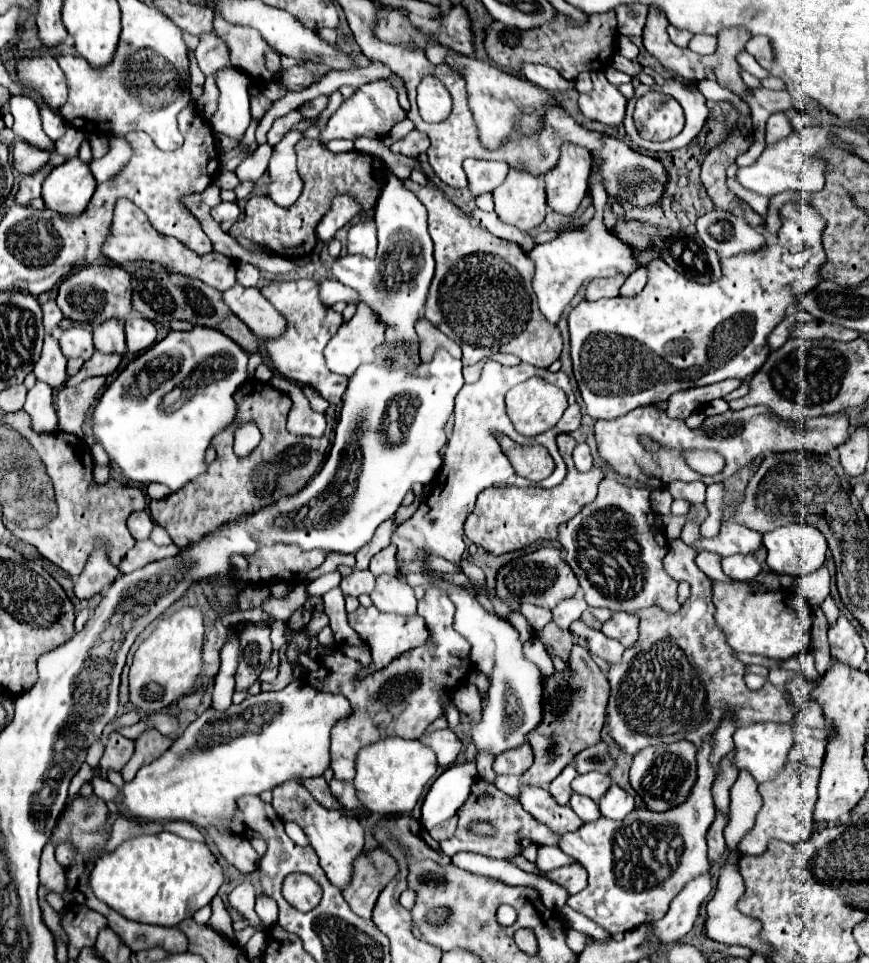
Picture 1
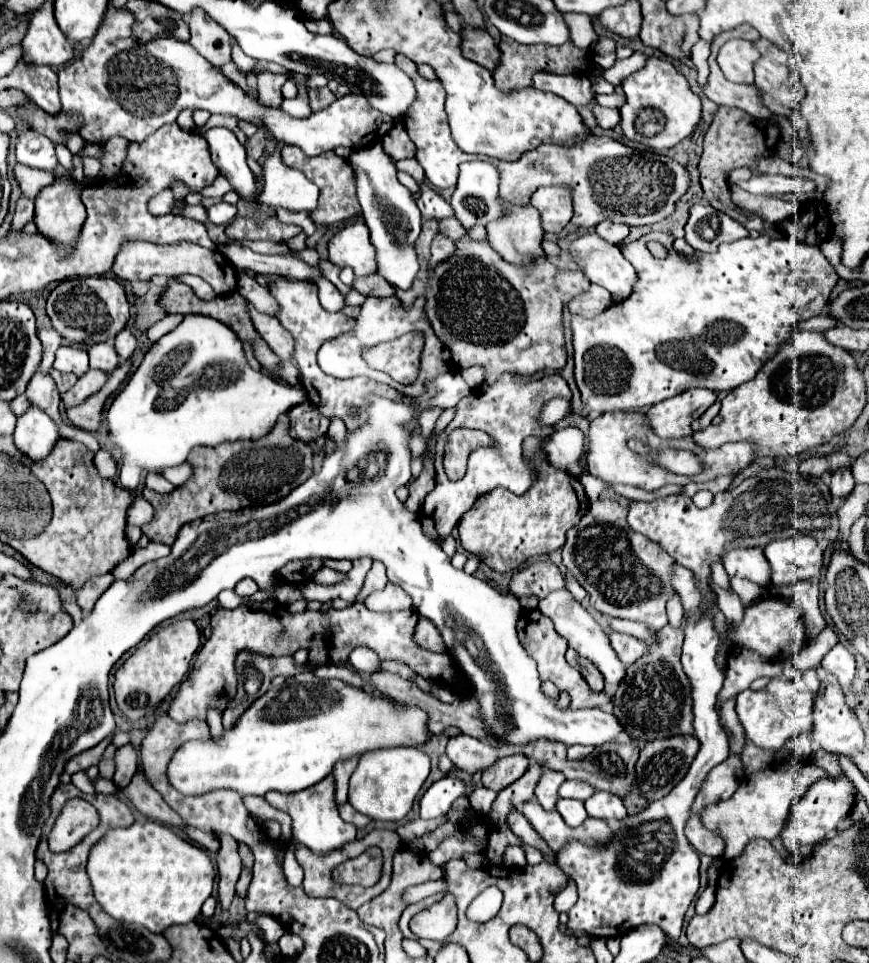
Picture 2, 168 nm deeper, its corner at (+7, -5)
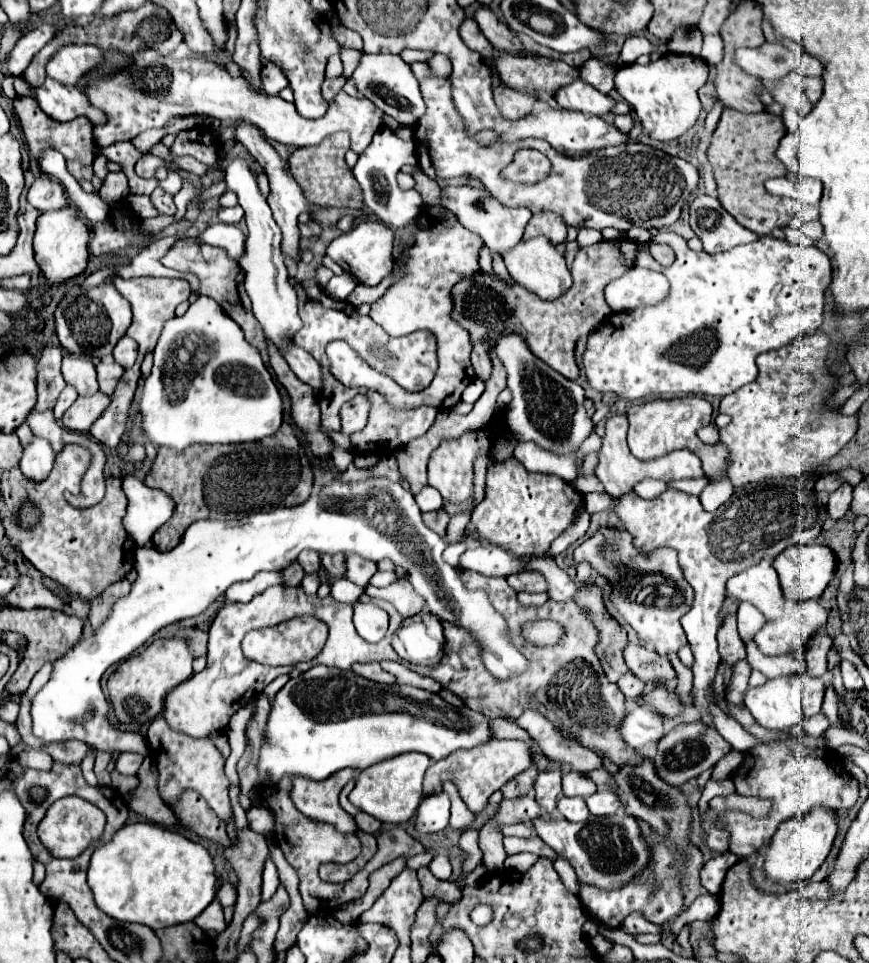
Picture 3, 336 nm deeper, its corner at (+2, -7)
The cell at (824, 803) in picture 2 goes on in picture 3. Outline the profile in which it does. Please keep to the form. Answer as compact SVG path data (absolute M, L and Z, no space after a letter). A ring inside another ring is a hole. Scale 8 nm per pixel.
M812 809L806 813L806 817L794 817L784 821L778 831L774 833L764 871L772 881L780 883L792 883L792 881L804 881L814 875L814 871L824 863L834 839L838 833L838 817L832 809Z

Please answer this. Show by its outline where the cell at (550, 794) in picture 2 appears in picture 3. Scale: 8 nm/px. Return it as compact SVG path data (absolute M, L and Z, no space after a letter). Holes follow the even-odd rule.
M552 769L552 771L538 773L538 779L534 783L534 791L536 791L538 805L546 813L552 813L556 809L558 797L562 795L562 771Z

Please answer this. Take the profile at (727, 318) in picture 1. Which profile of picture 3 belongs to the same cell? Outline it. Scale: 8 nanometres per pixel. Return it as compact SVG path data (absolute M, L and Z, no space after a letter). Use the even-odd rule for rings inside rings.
M664 229L650 241L670 245L676 253L676 261L670 267L660 267L646 251L646 243L636 257L636 265L664 273L670 281L670 293L656 305L612 313L588 335L584 369L590 387L600 395L614 393L626 401L642 401L662 395L664 399L670 399L688 393L724 397L758 377L756 357L760 353L784 347L794 341L794 337L814 335L822 325L824 293L832 281L832 265L826 253L818 247L800 247L774 237L760 237L750 245L738 245L730 251L708 255L706 251L692 251L686 245L686 239Z

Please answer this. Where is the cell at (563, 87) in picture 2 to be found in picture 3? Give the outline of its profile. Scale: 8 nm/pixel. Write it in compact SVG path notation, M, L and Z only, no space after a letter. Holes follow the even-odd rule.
M576 79L574 83L560 87L554 93L554 99L564 109L578 109L586 115L598 115L598 117L606 115L614 105L614 99L610 95L600 93L582 79Z

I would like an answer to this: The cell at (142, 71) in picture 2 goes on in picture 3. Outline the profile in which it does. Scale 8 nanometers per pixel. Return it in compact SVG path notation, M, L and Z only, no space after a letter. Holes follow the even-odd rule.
M156 49L136 51L130 65L112 75L92 79L84 87L84 93L90 105L106 115L106 123L94 127L94 141L98 147L108 147L116 141L130 141L146 129L162 129L170 121L190 115L206 115L234 123L248 121L268 139L294 147L320 145L330 133L346 131L350 133L354 153L362 153L370 145L374 133L384 127L384 113L366 97L350 97L348 93L340 91L324 117L304 119L294 109L294 103L288 103L278 95L256 91L244 75L232 77L222 65L208 57L174 59L172 55L160 55Z

